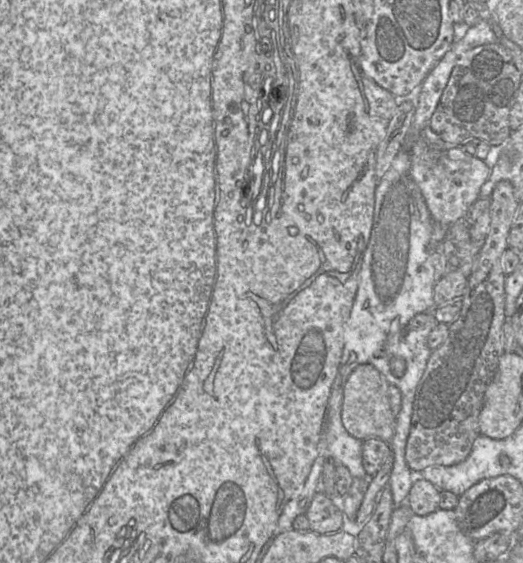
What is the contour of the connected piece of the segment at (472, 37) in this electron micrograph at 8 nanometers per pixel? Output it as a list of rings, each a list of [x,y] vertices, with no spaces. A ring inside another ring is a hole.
[[[482,19],[476,25],[469,27],[463,37],[457,40],[434,66],[421,85],[408,142],[405,143],[405,148],[397,154],[392,166],[378,180],[375,189],[372,228],[361,258],[356,297],[349,319],[345,324],[342,356],[327,404],[324,430],[317,445],[318,456],[313,462],[301,491],[285,504],[273,533],[274,536],[293,529],[294,519],[300,514],[305,514],[315,493],[320,489],[320,475],[322,475],[322,467],[327,458],[332,458],[336,466],[342,464],[347,467],[353,478],[368,478],[362,465],[362,441],[352,437],[341,421],[343,385],[354,368],[360,364],[373,365],[384,376],[388,384],[395,385],[401,392],[401,409],[396,414],[395,431],[390,441],[387,442],[393,454],[393,467],[388,486],[391,489],[395,507],[406,503],[405,500],[415,481],[415,476],[406,463],[405,446],[411,426],[416,389],[432,351],[428,345],[430,334],[428,327],[423,326],[410,331],[406,331],[406,327],[416,314],[432,311],[436,306],[433,293],[436,281],[430,265],[430,254],[434,251],[442,252],[442,241],[448,228],[434,223],[419,187],[411,178],[409,151],[413,142],[429,125],[457,59],[474,47],[496,42],[499,41],[490,24]],[[392,357],[401,357],[406,362],[406,370],[401,377],[394,376],[390,369]]]

